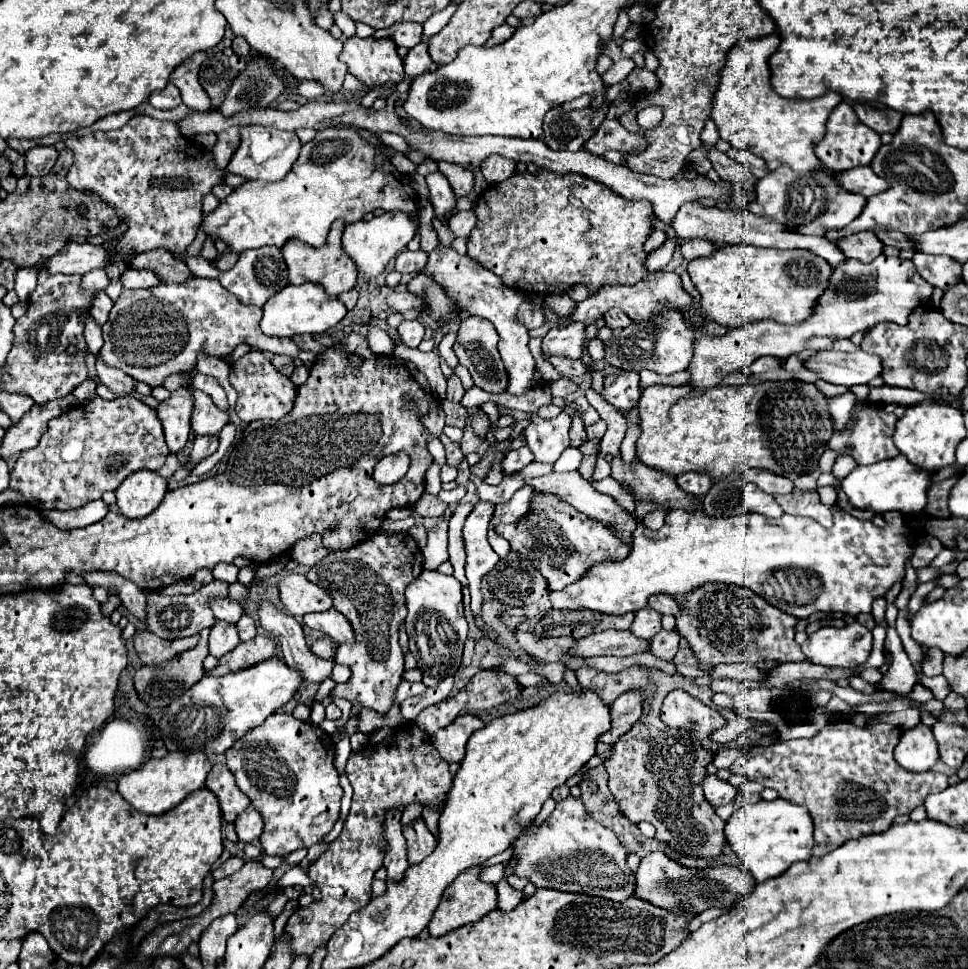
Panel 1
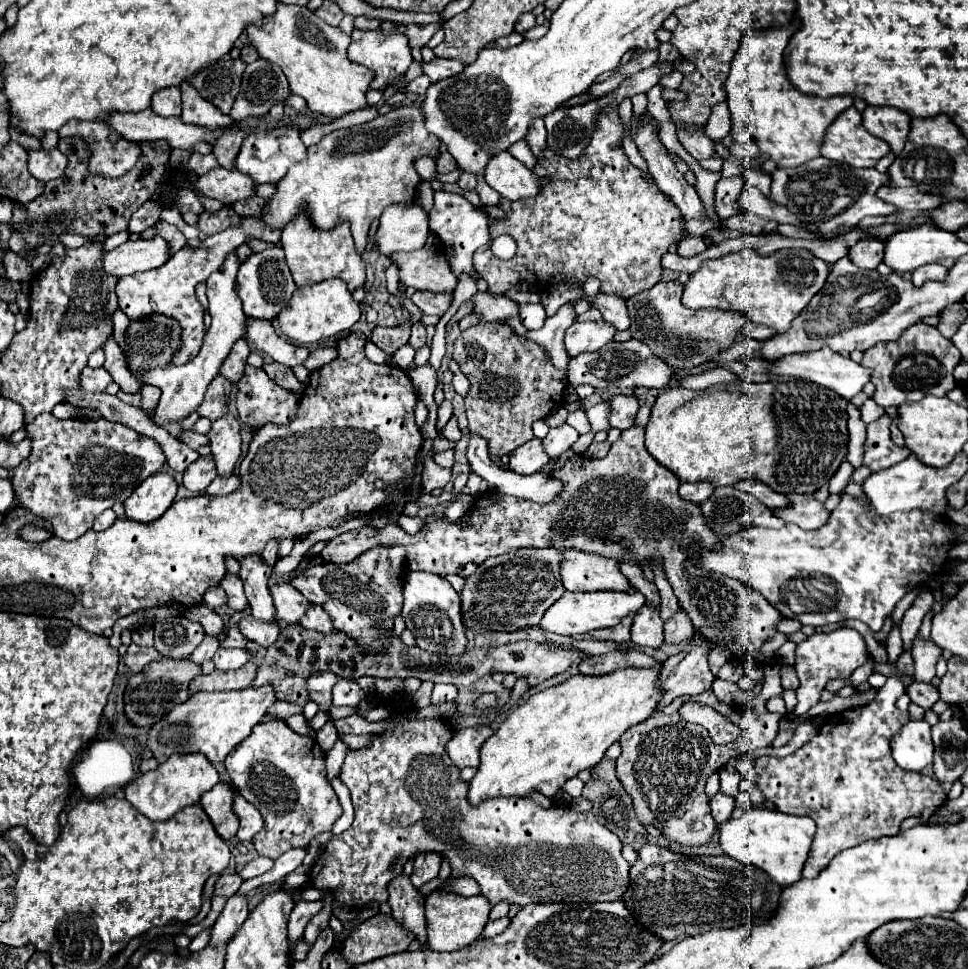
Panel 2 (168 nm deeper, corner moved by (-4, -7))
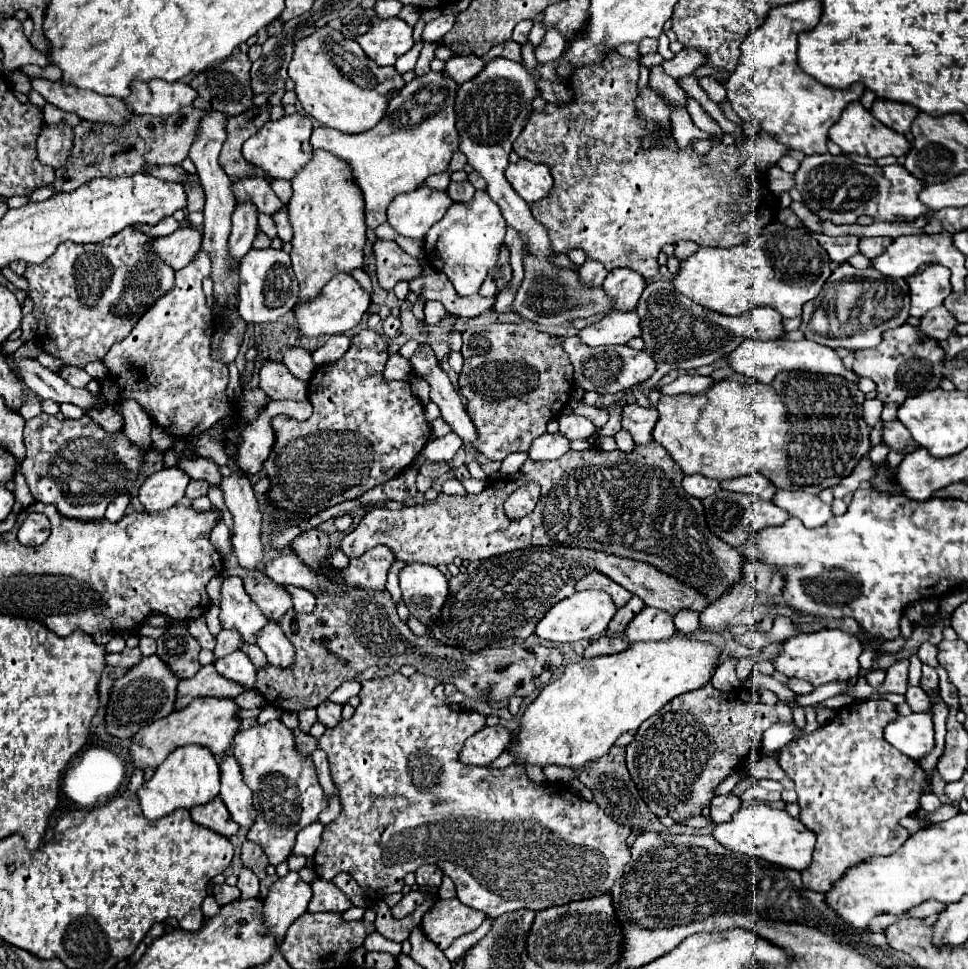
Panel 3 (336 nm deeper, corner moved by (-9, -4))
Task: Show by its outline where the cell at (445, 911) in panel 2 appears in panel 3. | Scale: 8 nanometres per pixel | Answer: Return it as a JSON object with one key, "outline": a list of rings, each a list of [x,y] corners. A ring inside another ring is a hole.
{"outline":[[[452,898],[438,900],[434,908],[424,914],[420,926],[428,940],[432,940],[440,950],[446,950],[456,938],[474,932],[484,920],[484,912],[472,910],[470,906],[458,902],[458,898]]]}

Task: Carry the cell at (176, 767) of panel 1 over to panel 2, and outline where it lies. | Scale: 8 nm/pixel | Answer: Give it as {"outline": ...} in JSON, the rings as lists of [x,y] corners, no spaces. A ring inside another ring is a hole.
{"outline":[[[181,753],[181,755],[171,755],[157,769],[147,771],[139,779],[131,781],[125,787],[125,799],[151,821],[167,821],[183,807],[199,803],[201,795],[217,783],[219,783],[217,769],[201,753],[189,753],[189,755]]]}

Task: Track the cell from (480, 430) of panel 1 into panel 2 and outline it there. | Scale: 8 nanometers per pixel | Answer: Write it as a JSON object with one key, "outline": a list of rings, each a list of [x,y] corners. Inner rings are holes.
{"outline":[[[477,323],[469,327],[457,337],[453,359],[471,383],[465,399],[469,429],[487,441],[491,455],[503,457],[533,439],[531,423],[547,417],[563,403],[565,371],[555,369],[537,343],[519,337],[507,325]]]}

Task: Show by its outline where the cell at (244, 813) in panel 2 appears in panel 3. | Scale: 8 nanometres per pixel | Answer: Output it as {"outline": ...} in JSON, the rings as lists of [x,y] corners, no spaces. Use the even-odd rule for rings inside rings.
{"outline":[[[224,754],[220,762],[220,776],[222,788],[220,798],[226,804],[232,820],[242,828],[250,828],[254,824],[254,806],[252,806],[252,792],[242,780],[242,770],[234,758],[234,754]]]}

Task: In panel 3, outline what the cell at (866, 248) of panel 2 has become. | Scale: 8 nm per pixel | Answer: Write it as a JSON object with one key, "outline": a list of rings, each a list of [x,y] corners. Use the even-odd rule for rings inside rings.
{"outline":[[[876,236],[876,238],[860,238],[860,252],[866,258],[874,258],[878,254],[882,254],[882,250],[886,250],[886,246],[890,246],[892,238],[888,236]]]}

